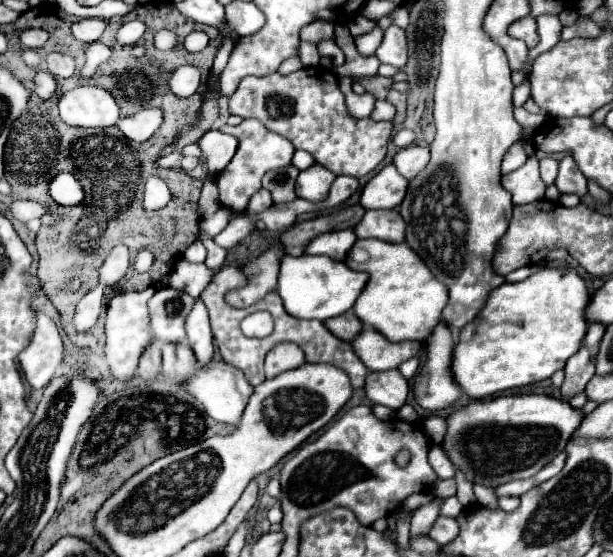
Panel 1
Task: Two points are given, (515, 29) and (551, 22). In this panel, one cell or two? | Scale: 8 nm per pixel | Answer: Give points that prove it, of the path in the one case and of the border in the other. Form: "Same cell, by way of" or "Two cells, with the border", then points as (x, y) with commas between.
Two cells, with the border (529, 49), (535, 48), (539, 42), (539, 34), (537, 31), (536, 19)

